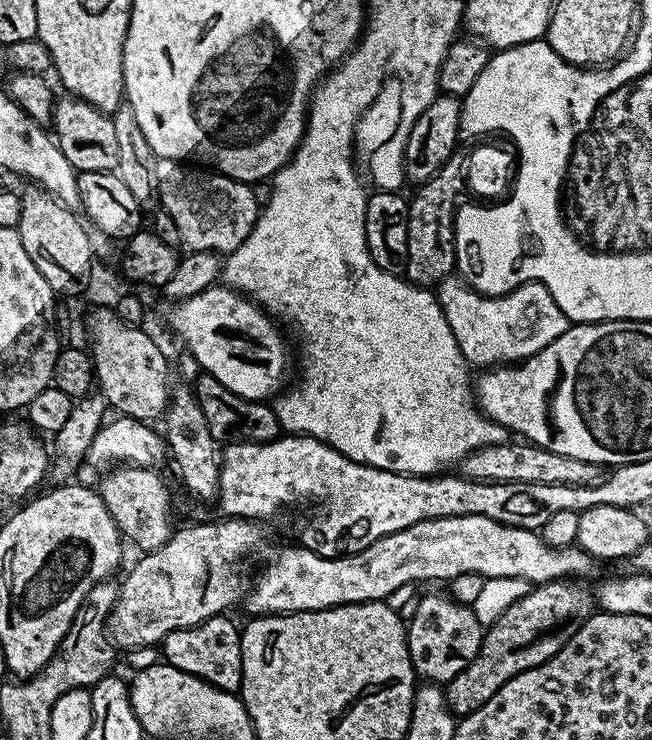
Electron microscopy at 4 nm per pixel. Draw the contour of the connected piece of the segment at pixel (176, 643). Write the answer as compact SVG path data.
M227 615L211 616L192 628L174 630L166 634L162 641L162 656L170 666L186 674L194 674L199 680L205 680L223 692L239 693L242 682L242 646L240 645L241 629L236 628Z

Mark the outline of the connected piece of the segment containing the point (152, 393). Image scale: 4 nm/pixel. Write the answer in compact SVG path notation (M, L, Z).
M111 307L100 308L92 316L90 355L94 361L94 380L105 401L111 407L113 404L119 415L156 422L164 416L168 405L168 360L144 331L143 327L126 326Z

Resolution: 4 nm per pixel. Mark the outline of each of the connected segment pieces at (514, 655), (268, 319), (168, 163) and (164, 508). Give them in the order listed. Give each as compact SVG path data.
M551 580L548 584L529 587L527 589L529 592L525 596L518 597L492 625L490 623L487 625L484 641L474 662L470 662L470 666L466 666L466 670L462 670L458 678L454 678L446 685L448 708L452 711L453 716L463 718L470 715L486 702L490 702L490 698L494 698L494 694L498 694L498 690L506 682L510 682L515 676L526 670L542 666L550 658L554 658L558 650L562 650L565 642L586 623L588 617L594 612L593 593L587 592L580 584L583 583Z
M213 286L179 301L173 308L176 308L172 312L173 330L184 339L189 354L204 367L201 369L207 375L218 378L226 390L238 394L244 400L264 402L275 397L285 387L284 371L288 368L288 352L284 349L284 336L276 329L277 321L259 304L227 286Z
M161 160L158 162L158 190L160 191L160 208L170 218L174 218L174 226L178 226L178 234L184 239L183 247L193 252L210 251L217 254L227 254L238 250L242 242L254 230L256 220L260 216L261 201L256 201L256 188L244 184L215 170L199 172L191 168L191 163L178 160Z
M116 466L105 471L98 483L98 491L110 518L114 518L125 541L133 540L144 552L161 548L172 537L172 500L159 471L135 466Z

